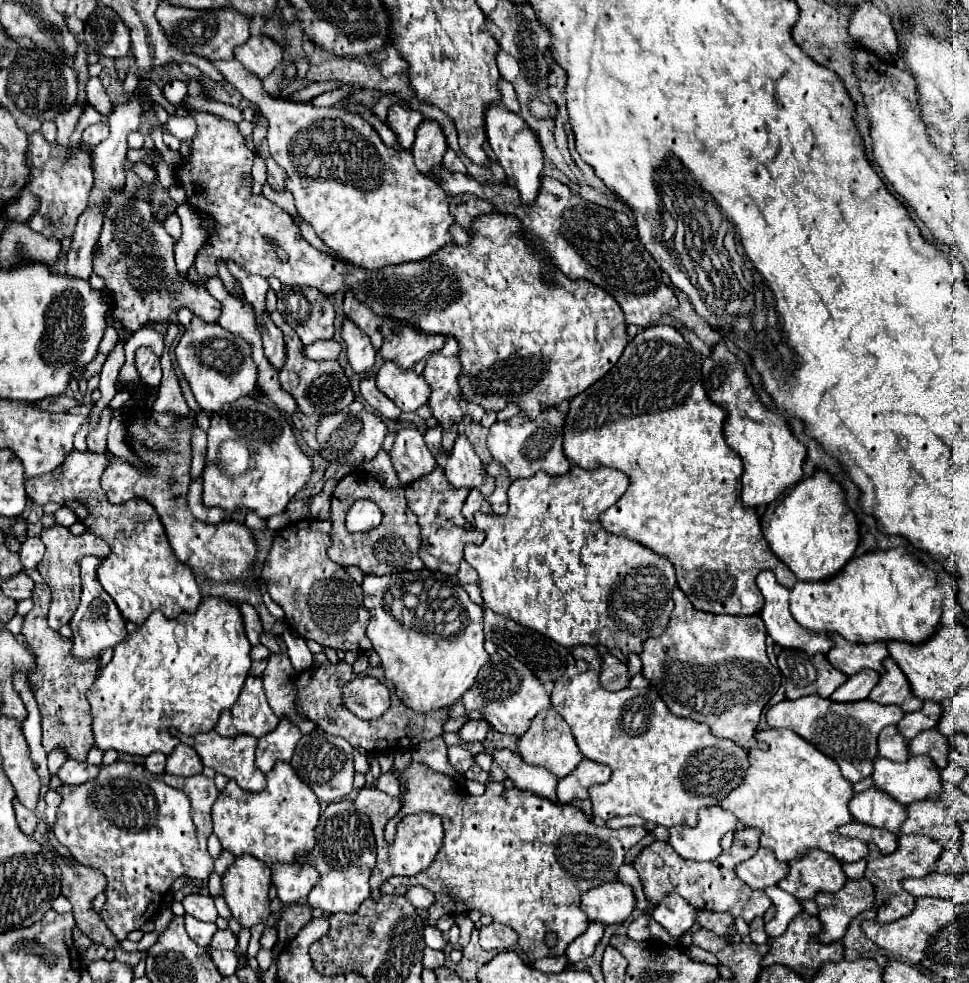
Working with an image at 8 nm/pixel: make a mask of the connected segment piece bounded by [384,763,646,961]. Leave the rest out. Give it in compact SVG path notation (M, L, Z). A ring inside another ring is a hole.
M410 763L404 777L400 781L406 783L406 799L402 809L392 817L385 827L384 837L392 842L396 833L396 825L404 815L410 813L436 813L444 825L444 841L442 847L430 867L410 877L390 877L388 881L394 887L406 885L422 885L436 895L436 903L428 909L424 925L434 927L442 915L464 915L468 911L490 913L496 923L512 927L518 937L518 947L528 955L530 961L542 957L558 957L566 951L568 943L582 935L588 927L588 917L580 909L580 895L590 887L596 887L604 881L614 881L618 875L618 867L624 863L626 853L642 841L646 835L644 827L618 829L612 831L604 825L596 825L584 819L572 805L556 805L544 797L538 797L530 791L520 791L516 787L506 789L502 783L488 783L486 793L482 797L470 795L458 781L456 787L450 787L450 775L438 773L422 763ZM554 931L558 935L556 947L546 947L544 935Z

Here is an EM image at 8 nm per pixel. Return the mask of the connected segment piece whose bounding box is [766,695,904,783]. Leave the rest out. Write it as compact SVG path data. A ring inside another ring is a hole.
M808 695L800 699L784 699L778 705L770 707L766 713L768 725L776 729L790 729L810 741L826 757L834 759L840 765L842 775L850 783L858 783L864 777L872 775L872 761L878 757L876 739L878 733L892 723L902 719L902 709L896 705L878 705L870 699L856 703L836 703L818 695Z

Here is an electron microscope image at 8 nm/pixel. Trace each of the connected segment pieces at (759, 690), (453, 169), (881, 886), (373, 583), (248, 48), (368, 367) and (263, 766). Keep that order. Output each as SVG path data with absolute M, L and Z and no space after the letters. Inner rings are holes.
M680 589L674 591L674 605L676 607L670 615L666 631L660 637L652 637L644 643L644 651L640 655L644 665L642 675L654 689L658 689L660 699L674 715L706 723L714 737L730 739L746 751L760 747L754 739L756 725L760 721L762 709L780 687L780 673L766 655L764 621L760 619L760 615L734 617L698 611Z
M450 147L446 149L446 155L444 155L444 159L442 159L442 167L446 169L446 171L450 171L450 173L462 173L467 174L467 169L465 165L462 165L462 161L457 153L454 153Z
M904 833L898 835L898 849L892 855L882 855L876 845L870 847L870 853L866 855L868 865L866 865L864 877L874 885L876 910L882 905L878 909L878 915L876 913L878 923L892 923L892 921L908 915L910 909L914 909L914 897L903 889L902 879L928 875L940 855L940 851L942 851L942 845L938 841L924 837L924 835L904 835Z
M430 569L384 577L364 575L360 587L370 613L366 635L380 655L386 679L394 683L398 699L418 713L452 707L474 685L480 667L490 659L482 633L484 609L470 601L464 587L456 587L456 577Z
M258 35L258 37L250 37L244 45L236 47L234 57L258 79L264 79L280 65L282 47L276 45L270 37Z
M344 321L342 327L342 339L346 343L346 355L348 361L352 365L352 369L358 375L368 375L374 367L374 359L376 359L376 351L368 339L368 335L364 335L356 325L352 325L352 321Z
M282 717L272 733L258 739L256 767L262 773L268 773L276 761L290 761L300 737L302 733L298 725L292 723L288 717Z

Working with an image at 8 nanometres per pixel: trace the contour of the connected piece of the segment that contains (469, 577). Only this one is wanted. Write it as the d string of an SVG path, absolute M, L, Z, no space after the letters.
M462 561L460 563L460 571L458 571L458 581L460 581L460 585L468 585L468 583L478 583L478 575L476 575L476 571L466 563L466 561Z

